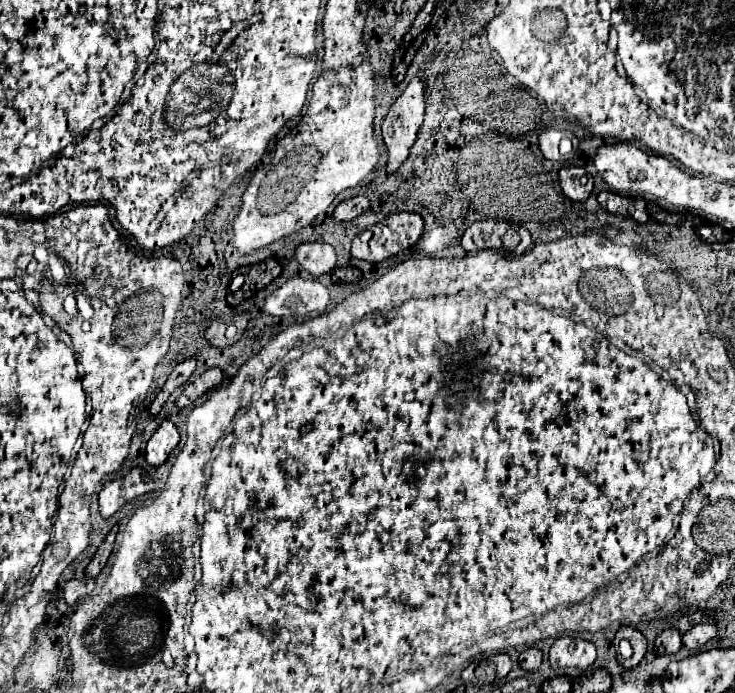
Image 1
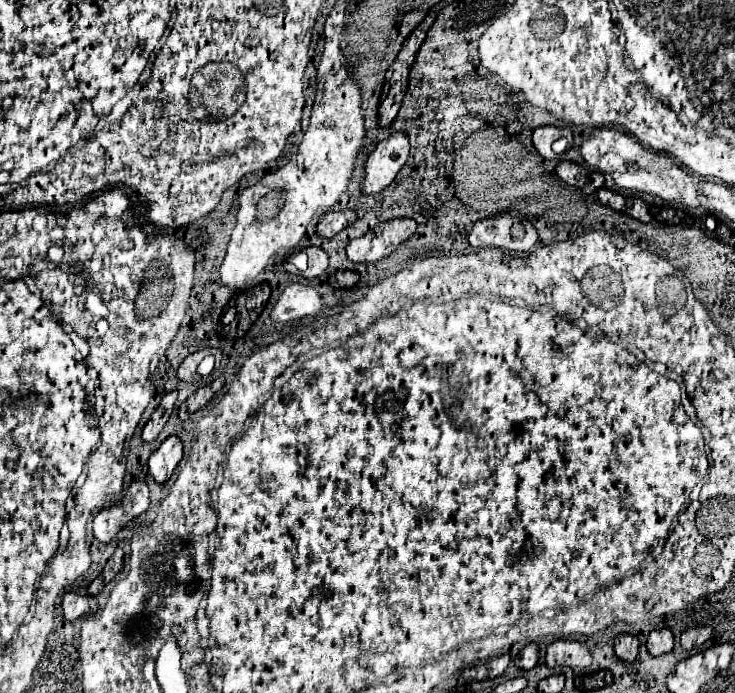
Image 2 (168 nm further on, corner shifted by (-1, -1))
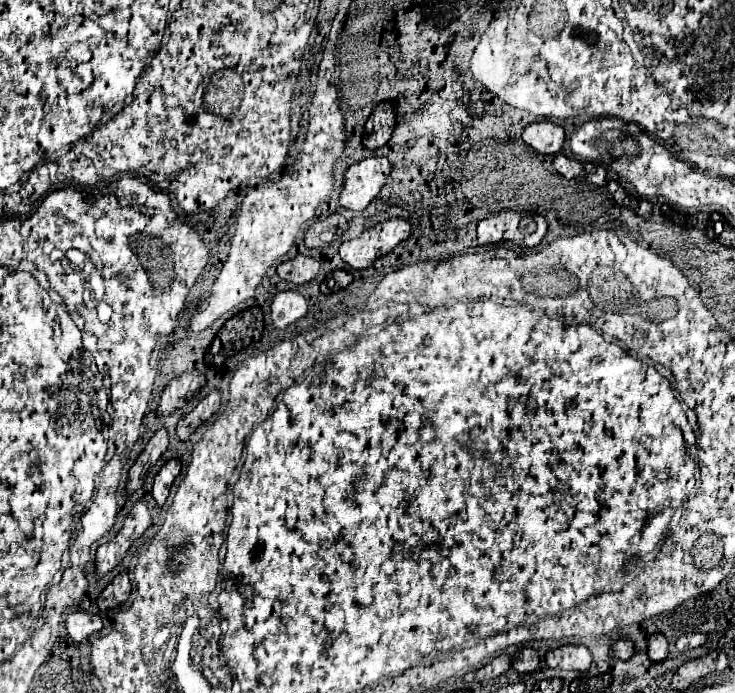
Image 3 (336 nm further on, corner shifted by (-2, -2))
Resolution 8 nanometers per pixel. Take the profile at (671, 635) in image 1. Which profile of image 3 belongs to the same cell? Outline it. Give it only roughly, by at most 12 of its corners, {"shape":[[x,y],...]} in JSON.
{"shape":[[663,634],[647,640],[647,656],[653,662],[667,658],[667,640]]}

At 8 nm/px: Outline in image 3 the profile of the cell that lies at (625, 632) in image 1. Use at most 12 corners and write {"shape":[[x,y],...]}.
{"shape":[[617,640],[609,654],[619,660],[629,660],[635,652],[633,642]]}

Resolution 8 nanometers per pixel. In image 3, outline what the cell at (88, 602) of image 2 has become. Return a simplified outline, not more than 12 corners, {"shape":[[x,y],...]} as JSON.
{"shape":[[93,612],[67,616],[67,632],[73,642],[97,634],[103,620]]}

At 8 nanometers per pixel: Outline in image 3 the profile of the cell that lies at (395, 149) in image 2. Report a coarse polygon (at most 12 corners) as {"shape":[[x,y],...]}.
{"shape":[[367,158],[345,170],[337,204],[361,212],[389,176],[387,158]]}

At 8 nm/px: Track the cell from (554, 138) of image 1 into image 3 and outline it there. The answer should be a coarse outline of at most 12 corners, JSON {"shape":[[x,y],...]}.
{"shape":[[535,122],[523,140],[539,154],[557,154],[565,130],[553,122]]}

